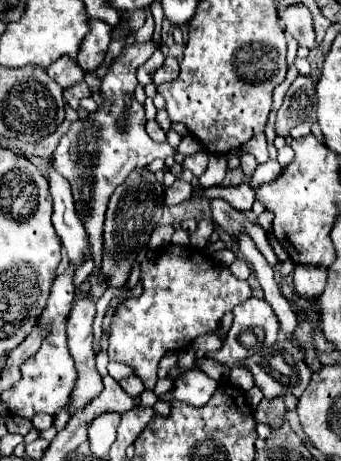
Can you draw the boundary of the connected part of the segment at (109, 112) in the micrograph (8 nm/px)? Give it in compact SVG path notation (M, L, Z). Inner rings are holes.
M153 41L147 43L135 43L121 51L121 55L111 63L105 79L101 79L101 99L103 103L97 107L97 111L89 113L85 119L75 121L69 131L59 141L55 153L53 153L53 169L63 175L73 191L77 215L85 225L85 231L89 235L91 243L91 257L95 261L95 269L89 275L89 297L97 301L105 289L109 287L107 277L101 273L99 265L103 263L103 223L105 223L105 211L107 203L113 195L113 191L127 179L127 175L137 169L149 165L153 159L165 159L167 155L175 153L171 145L155 143L145 133L145 113L143 105L137 103L133 91L137 85L135 71L141 63L149 59L149 55L157 49ZM125 97L131 97L131 103L125 101ZM119 119L125 119L125 129L119 129Z

